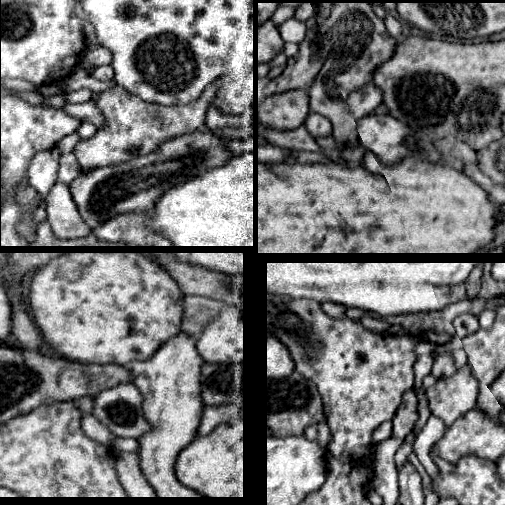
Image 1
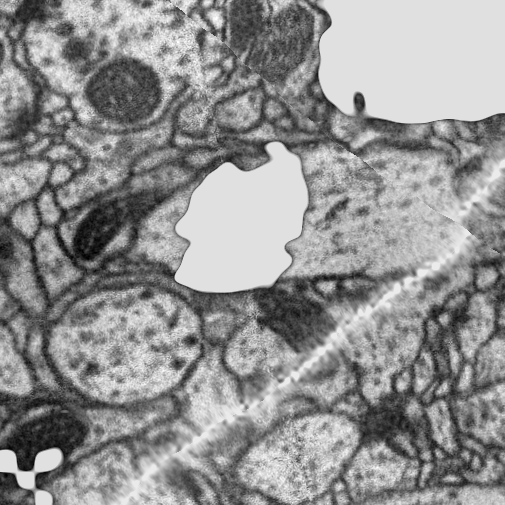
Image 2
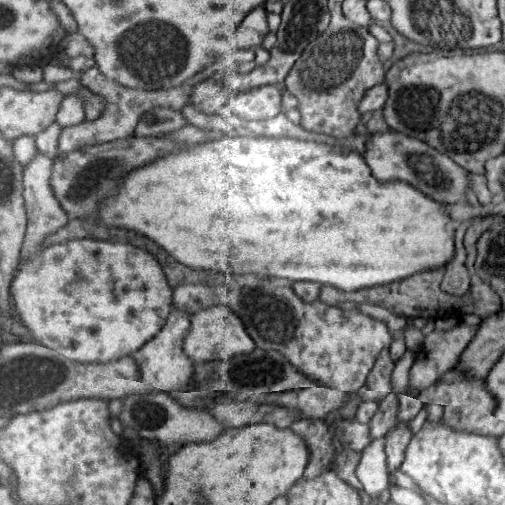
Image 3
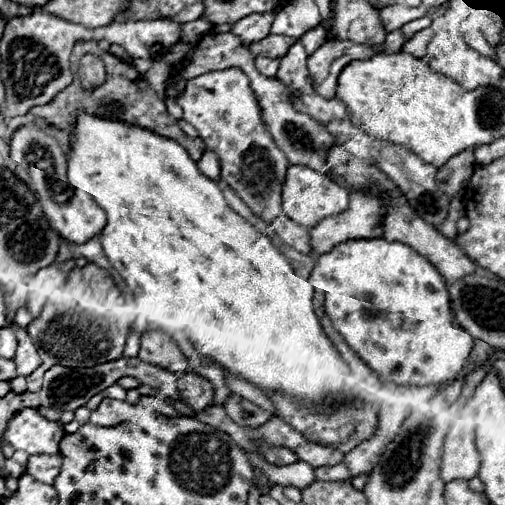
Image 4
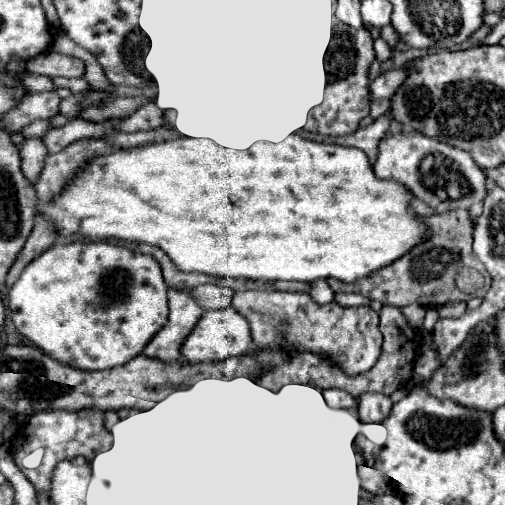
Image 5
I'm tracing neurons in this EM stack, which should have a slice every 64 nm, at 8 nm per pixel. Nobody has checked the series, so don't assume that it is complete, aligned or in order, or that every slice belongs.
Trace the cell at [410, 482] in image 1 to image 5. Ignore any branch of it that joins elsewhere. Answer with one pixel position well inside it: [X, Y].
[373, 408]

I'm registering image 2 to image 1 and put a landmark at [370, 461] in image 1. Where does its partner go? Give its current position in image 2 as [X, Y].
[402, 414]

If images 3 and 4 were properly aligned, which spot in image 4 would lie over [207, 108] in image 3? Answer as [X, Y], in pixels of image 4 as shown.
[199, 385]

